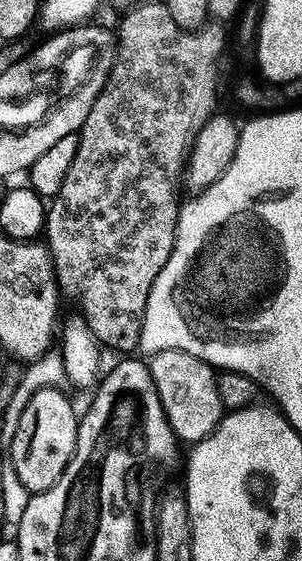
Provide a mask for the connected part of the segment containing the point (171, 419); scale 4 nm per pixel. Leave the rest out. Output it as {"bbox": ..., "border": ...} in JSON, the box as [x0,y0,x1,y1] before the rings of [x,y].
{"bbox":[148,350,224,444],"border":[[[165,350],[149,355],[148,365],[160,404],[168,424],[179,443],[197,444],[218,427],[224,417],[224,407],[218,391],[218,374],[203,358],[179,350]]]}

